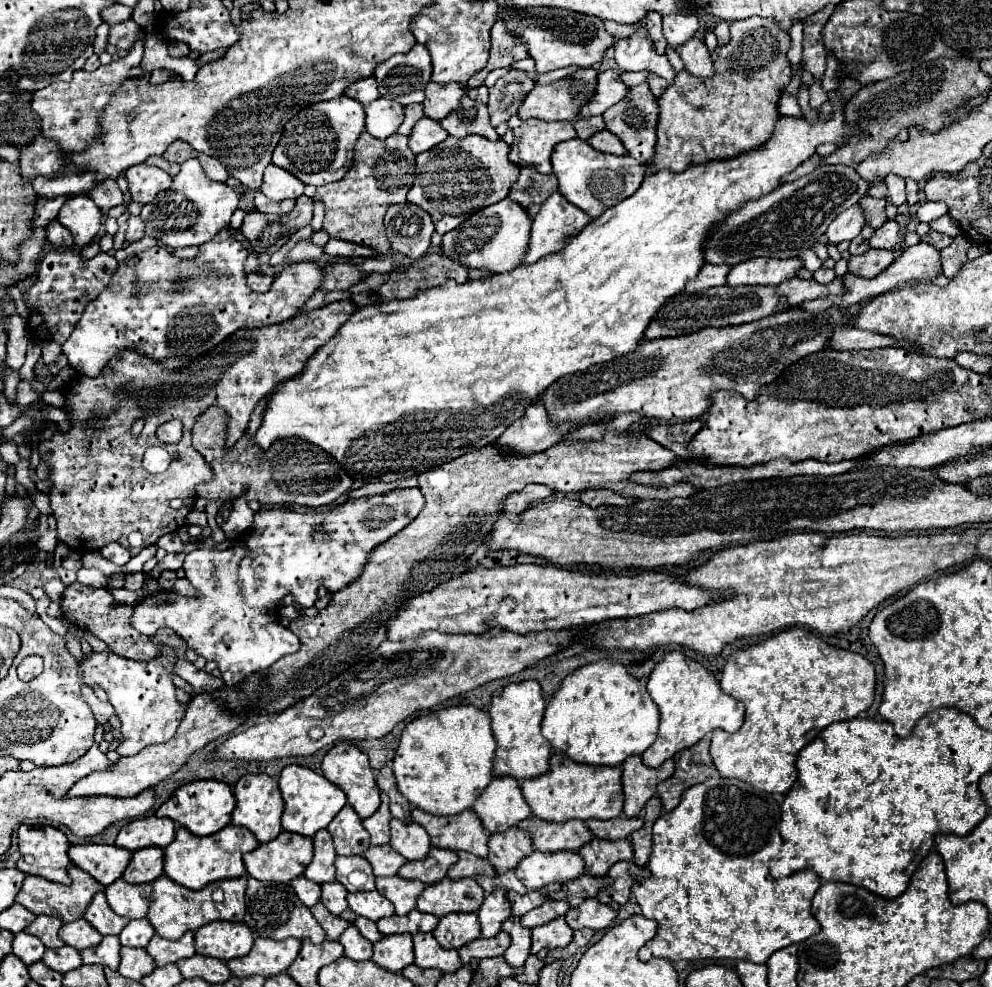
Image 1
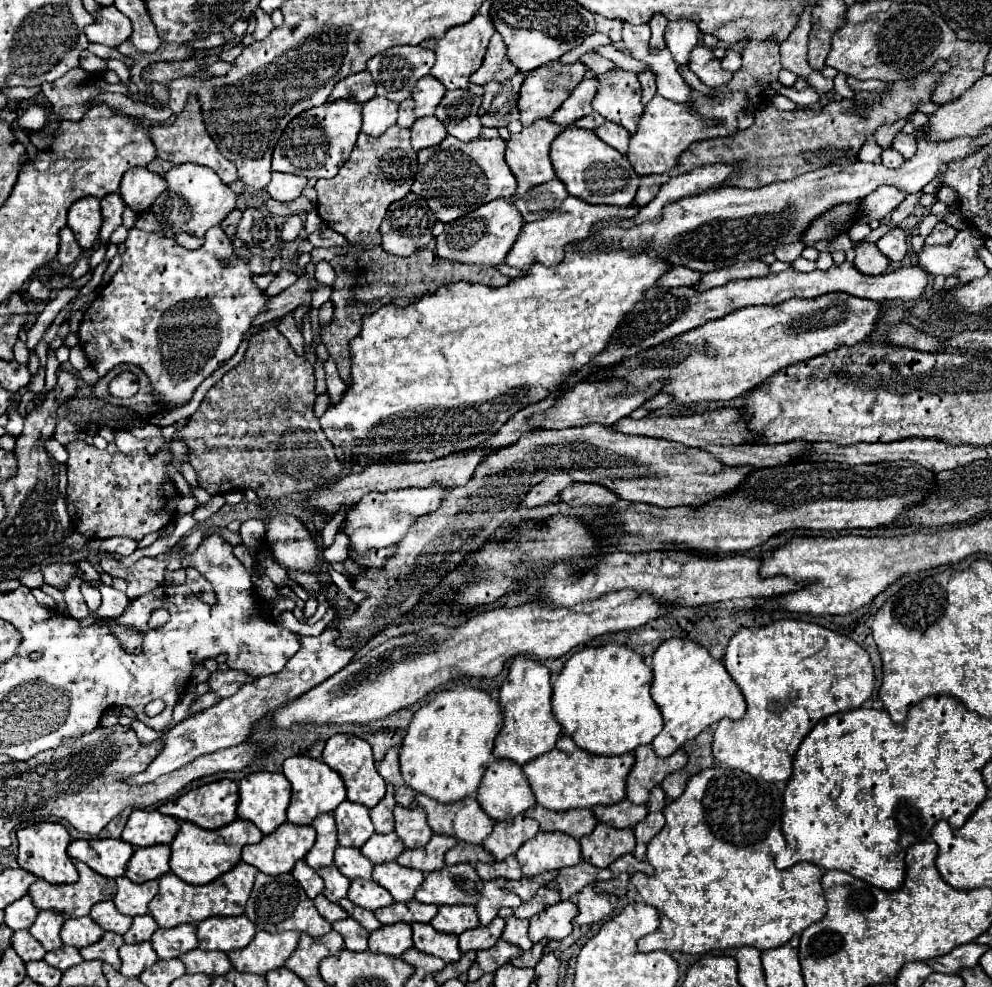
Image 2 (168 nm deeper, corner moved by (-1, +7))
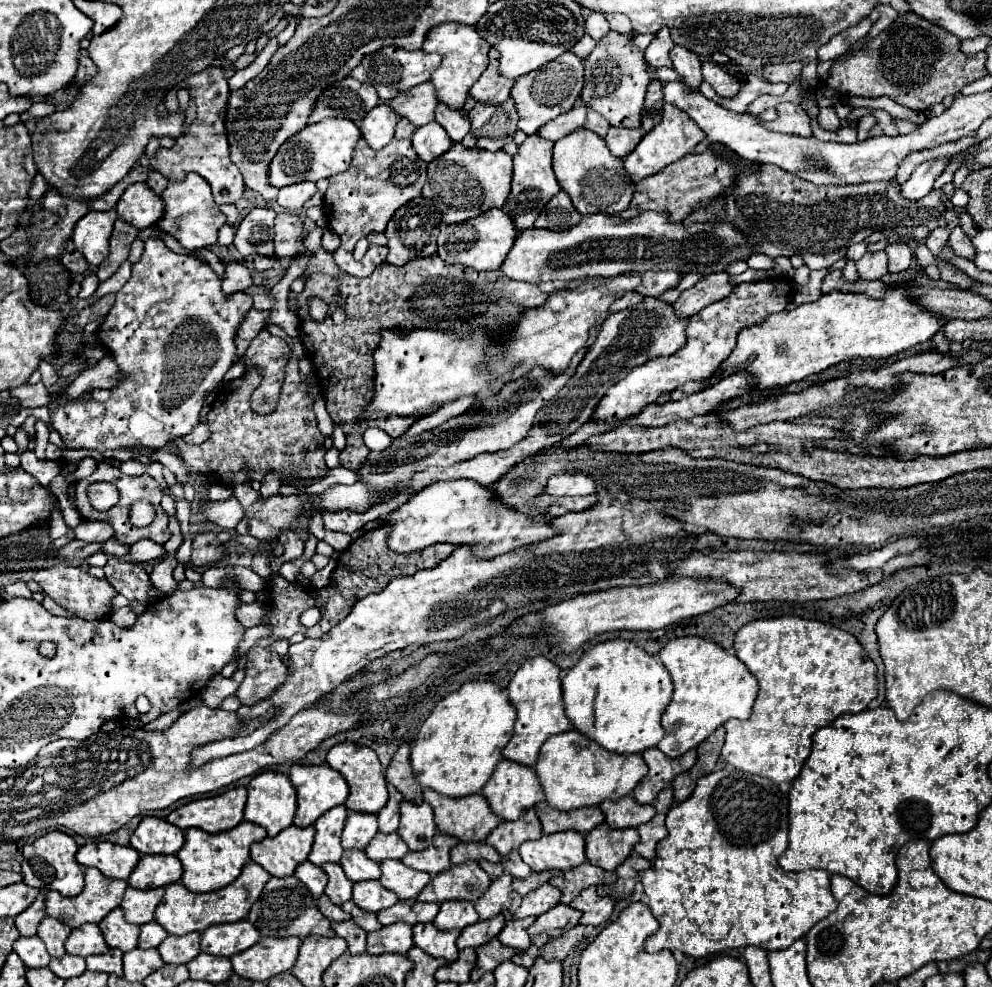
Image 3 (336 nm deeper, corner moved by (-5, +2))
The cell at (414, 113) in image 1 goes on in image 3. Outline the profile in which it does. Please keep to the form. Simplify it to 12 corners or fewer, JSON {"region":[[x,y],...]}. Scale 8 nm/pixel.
{"region":[[400,118],[394,138],[410,138],[416,130],[410,120]]}

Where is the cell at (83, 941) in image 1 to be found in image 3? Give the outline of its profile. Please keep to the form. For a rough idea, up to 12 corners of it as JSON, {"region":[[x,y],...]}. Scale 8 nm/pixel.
{"region":[[82,924],[66,938],[66,952],[78,956],[102,954],[102,932]]}

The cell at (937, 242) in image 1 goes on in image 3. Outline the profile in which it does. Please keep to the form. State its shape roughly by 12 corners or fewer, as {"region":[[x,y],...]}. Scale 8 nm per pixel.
{"region":[[960,226],[950,232],[948,246],[972,260],[974,248]]}

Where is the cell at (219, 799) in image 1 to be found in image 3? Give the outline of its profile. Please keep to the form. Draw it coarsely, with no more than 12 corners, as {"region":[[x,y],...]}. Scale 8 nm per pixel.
{"region":[[246,788],[192,800],[168,822],[210,834],[242,822]]}

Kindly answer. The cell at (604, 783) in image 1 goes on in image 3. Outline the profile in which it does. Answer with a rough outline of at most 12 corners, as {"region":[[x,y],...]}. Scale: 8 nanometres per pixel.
{"region":[[578,730],[546,740],[534,770],[570,812],[628,796],[646,776]]}

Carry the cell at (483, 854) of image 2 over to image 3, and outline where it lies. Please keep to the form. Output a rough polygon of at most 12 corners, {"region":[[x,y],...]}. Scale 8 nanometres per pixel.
{"region":[[460,842],[452,848],[452,864],[468,860],[500,862],[486,842]]}

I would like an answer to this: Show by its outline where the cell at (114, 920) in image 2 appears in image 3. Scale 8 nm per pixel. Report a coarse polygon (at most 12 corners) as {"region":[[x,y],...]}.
{"region":[[120,908],[98,926],[110,948],[138,946],[140,928],[126,922]]}

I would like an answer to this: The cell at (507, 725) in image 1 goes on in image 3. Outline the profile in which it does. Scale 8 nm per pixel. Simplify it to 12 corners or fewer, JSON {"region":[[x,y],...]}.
{"region":[[528,658],[508,684],[518,712],[502,754],[532,768],[572,728],[560,668]]}

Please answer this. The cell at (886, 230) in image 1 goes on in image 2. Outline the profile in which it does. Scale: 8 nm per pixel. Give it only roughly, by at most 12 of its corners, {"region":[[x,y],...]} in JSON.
{"region":[[900,227],[890,229],[878,239],[878,249],[900,263],[908,243]]}

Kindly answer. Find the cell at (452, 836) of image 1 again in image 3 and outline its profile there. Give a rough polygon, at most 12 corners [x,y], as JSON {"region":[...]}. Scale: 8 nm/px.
{"region":[[426,788],[438,832],[482,842],[500,824],[482,794],[454,800]]}

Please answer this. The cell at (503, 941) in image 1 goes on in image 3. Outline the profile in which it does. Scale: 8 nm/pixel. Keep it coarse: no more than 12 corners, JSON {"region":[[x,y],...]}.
{"region":[[504,916],[464,928],[458,950],[478,948],[496,938]]}

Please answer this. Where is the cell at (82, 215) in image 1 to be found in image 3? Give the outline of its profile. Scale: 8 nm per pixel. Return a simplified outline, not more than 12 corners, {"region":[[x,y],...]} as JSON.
{"region":[[94,210],[78,220],[72,240],[88,264],[106,258],[118,214]]}

